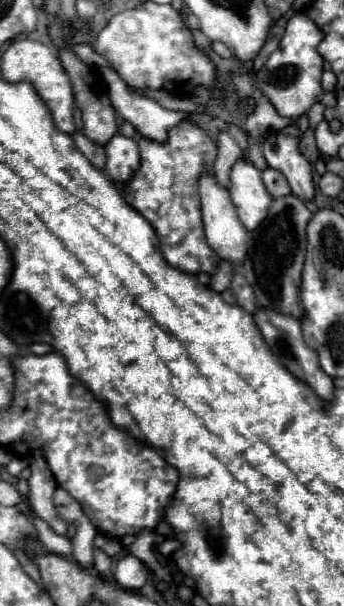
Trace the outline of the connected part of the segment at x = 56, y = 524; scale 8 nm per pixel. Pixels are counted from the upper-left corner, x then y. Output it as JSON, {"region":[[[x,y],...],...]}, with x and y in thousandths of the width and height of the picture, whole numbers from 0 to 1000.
{"region":[[[99,743],[93,759],[87,759],[87,772],[93,772],[93,785],[81,789],[81,805],[87,805],[81,832],[105,851],[134,858],[157,878],[186,884],[198,865],[163,851],[163,835],[151,828],[151,815],[169,799],[163,799],[151,779],[140,776],[140,766],[122,752],[122,743]]]}

